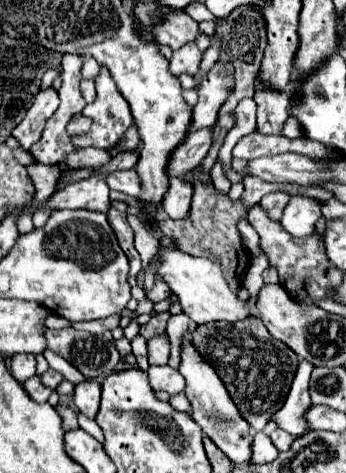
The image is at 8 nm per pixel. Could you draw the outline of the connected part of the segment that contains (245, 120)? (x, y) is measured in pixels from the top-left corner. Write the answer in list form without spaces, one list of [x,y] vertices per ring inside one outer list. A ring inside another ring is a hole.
[[[241,99],[239,105],[235,107],[235,113],[237,113],[237,123],[235,123],[233,129],[227,133],[225,143],[223,143],[223,147],[221,147],[221,153],[219,153],[219,157],[223,159],[225,171],[231,167],[229,161],[231,161],[231,149],[235,147],[235,143],[237,143],[243,135],[255,131],[255,101],[253,101],[253,99]]]

